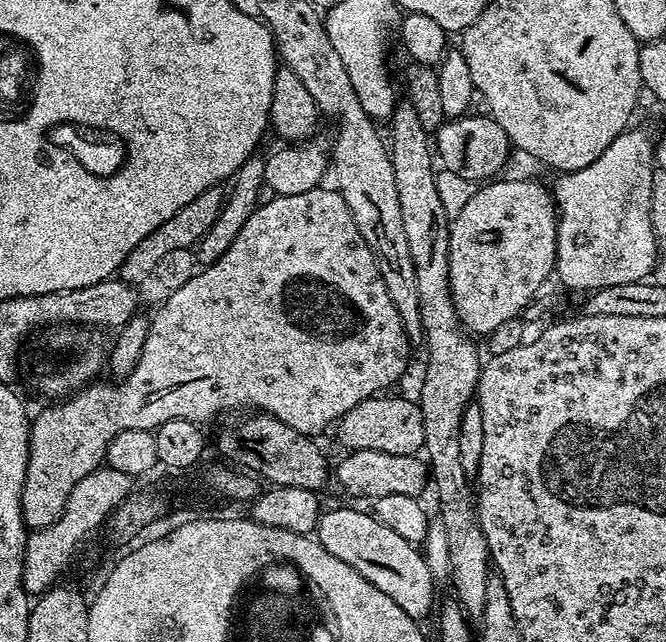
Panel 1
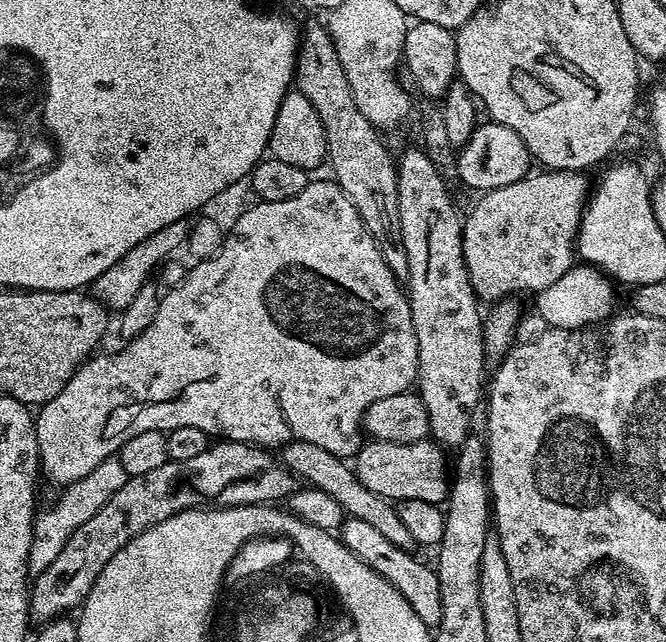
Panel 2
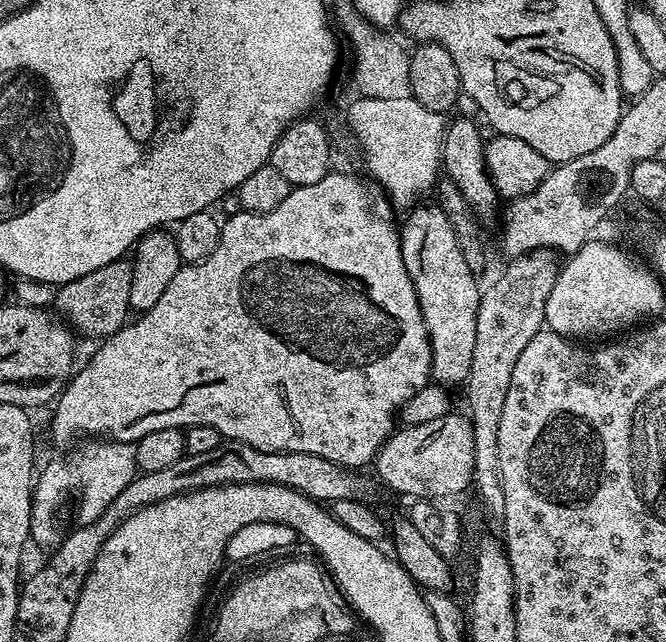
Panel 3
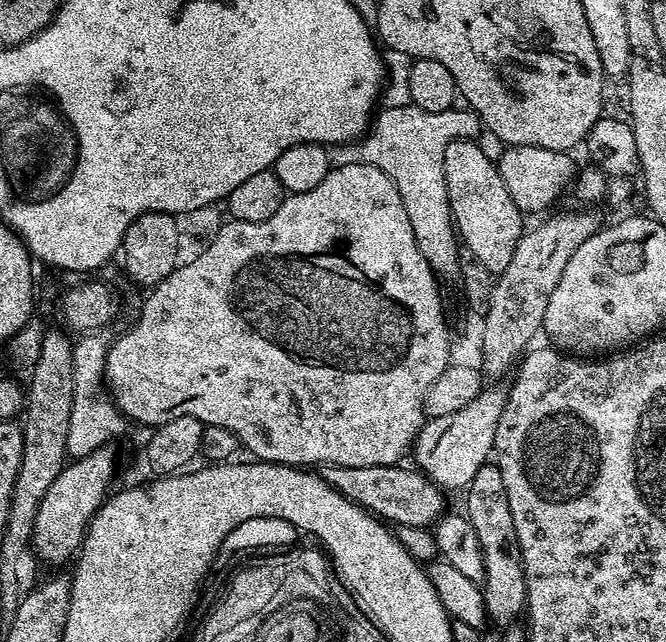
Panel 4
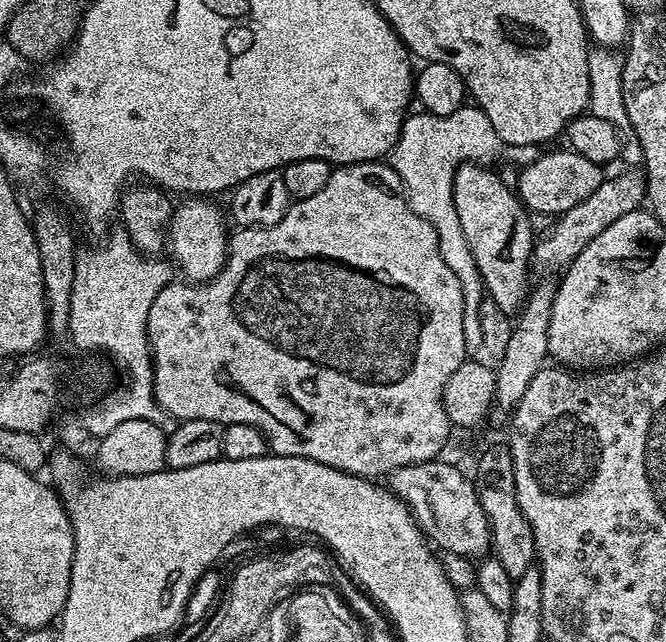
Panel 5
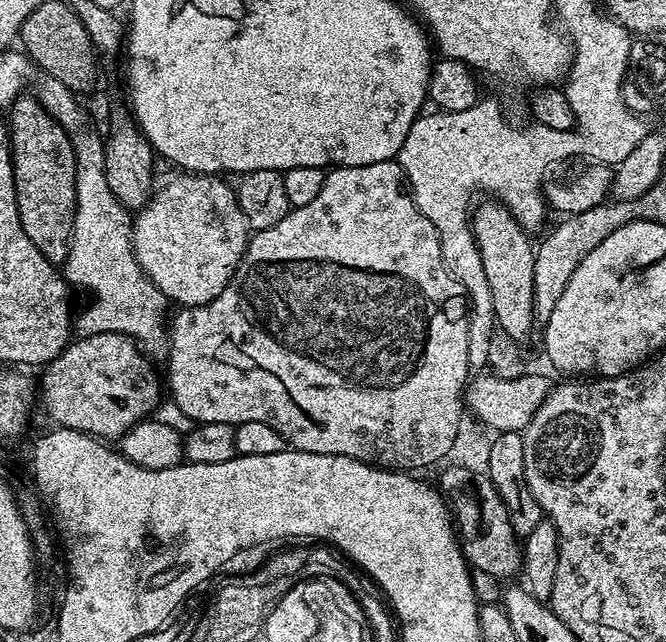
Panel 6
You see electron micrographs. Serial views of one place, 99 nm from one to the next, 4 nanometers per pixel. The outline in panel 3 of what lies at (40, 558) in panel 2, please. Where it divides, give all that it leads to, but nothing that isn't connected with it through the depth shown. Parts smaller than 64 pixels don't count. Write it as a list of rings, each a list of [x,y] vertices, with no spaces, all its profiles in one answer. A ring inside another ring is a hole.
[[[96,438],[91,442],[85,443],[81,452],[76,452],[68,460],[68,465],[60,464],[57,468],[48,468],[44,473],[41,471],[35,477],[32,486],[32,509],[30,510],[30,540],[31,543],[41,546],[52,546],[57,543],[56,536],[56,515],[60,512],[60,507],[68,500],[68,492],[77,492],[80,495],[80,501],[76,504],[76,521],[77,525],[89,524],[94,522],[130,486],[130,482],[135,480],[138,475],[136,466],[136,450],[131,443],[122,440],[113,440],[111,438]]]

